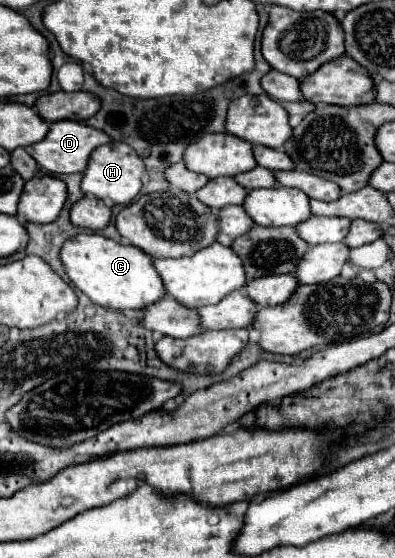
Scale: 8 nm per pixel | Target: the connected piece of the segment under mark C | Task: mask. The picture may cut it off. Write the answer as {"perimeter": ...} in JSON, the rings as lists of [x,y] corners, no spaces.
{"perimeter":[[[76,234],[66,240],[60,258],[70,282],[94,304],[112,310],[138,310],[160,300],[166,292],[152,266],[152,258],[136,246],[122,246],[100,234]]]}

